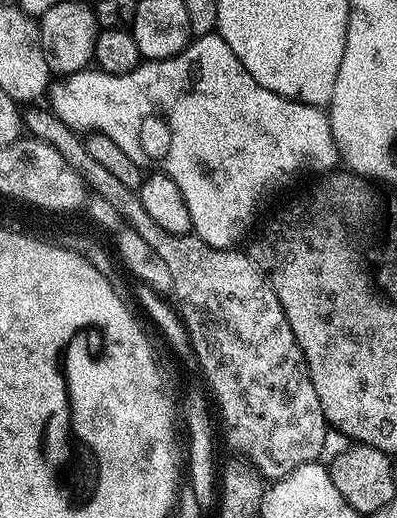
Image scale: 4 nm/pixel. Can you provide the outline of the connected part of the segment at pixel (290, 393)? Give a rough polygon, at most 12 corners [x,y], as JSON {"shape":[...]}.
{"shape":[[24,127],[172,273],[226,439],[270,481],[328,424],[284,309],[245,250],[173,235],[83,136]]}

